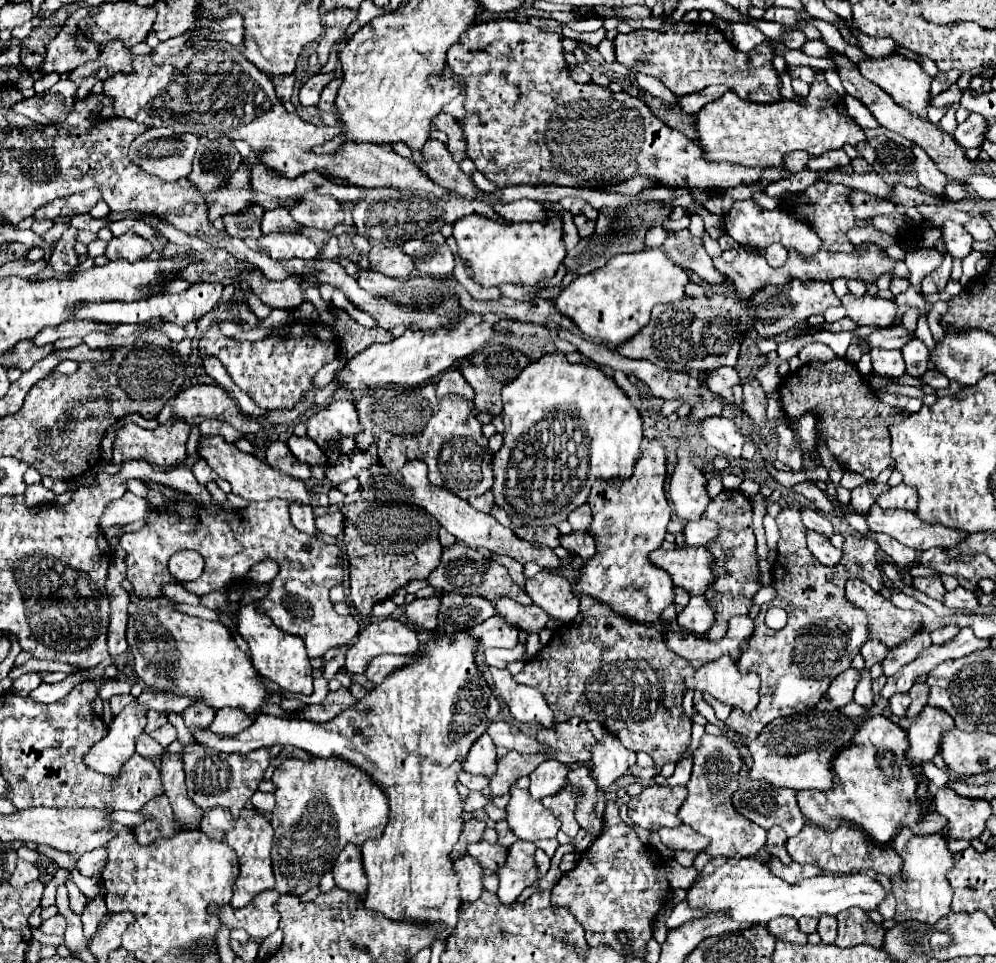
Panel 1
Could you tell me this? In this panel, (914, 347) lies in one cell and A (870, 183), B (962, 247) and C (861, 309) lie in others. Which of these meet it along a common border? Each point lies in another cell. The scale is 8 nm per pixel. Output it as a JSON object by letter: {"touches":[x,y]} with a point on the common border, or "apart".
{"A":"apart","B":"apart","C":"apart"}

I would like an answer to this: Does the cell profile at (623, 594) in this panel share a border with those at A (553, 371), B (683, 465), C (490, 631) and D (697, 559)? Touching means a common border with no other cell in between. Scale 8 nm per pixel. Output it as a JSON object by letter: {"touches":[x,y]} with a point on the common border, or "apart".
{"A":{"touches":[612,480]},"B":{"touches":[670,504]},"C":"apart","D":{"touches":[659,566]}}

